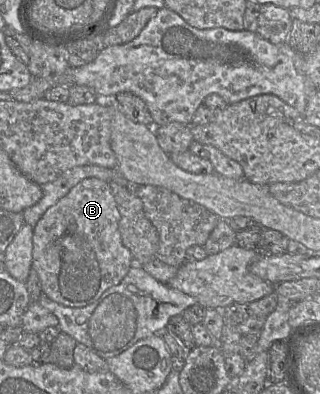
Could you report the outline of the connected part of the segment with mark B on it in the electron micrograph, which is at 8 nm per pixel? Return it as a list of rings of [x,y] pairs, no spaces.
[[[86,178],[51,206],[34,227],[32,268],[39,275],[42,291],[51,300],[68,307],[85,307],[107,289],[118,285],[135,264],[119,231],[120,213],[109,184]]]

